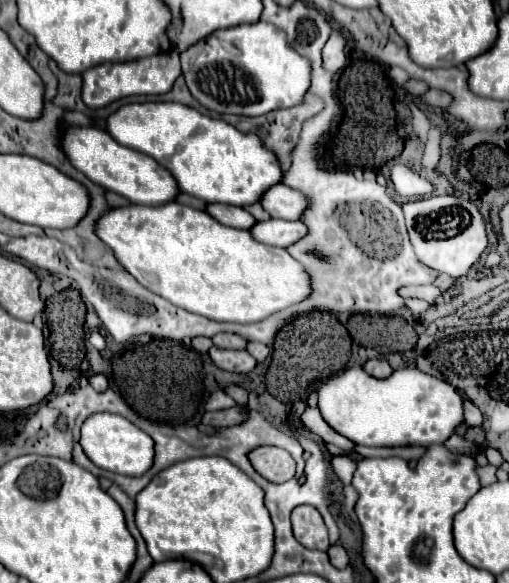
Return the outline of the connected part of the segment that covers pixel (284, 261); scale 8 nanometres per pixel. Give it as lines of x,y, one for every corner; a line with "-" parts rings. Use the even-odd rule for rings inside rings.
171,201
169,205
125,205
113,207
109,213
95,221
95,235
107,243
117,257
117,261
141,283
145,289
159,293
173,305
187,309
191,313
233,323
253,323
261,321
275,311
281,311
293,303
303,301
309,293
309,275
303,265
295,261
285,249
269,247
255,241
249,231
233,229
221,225
205,211
179,205

